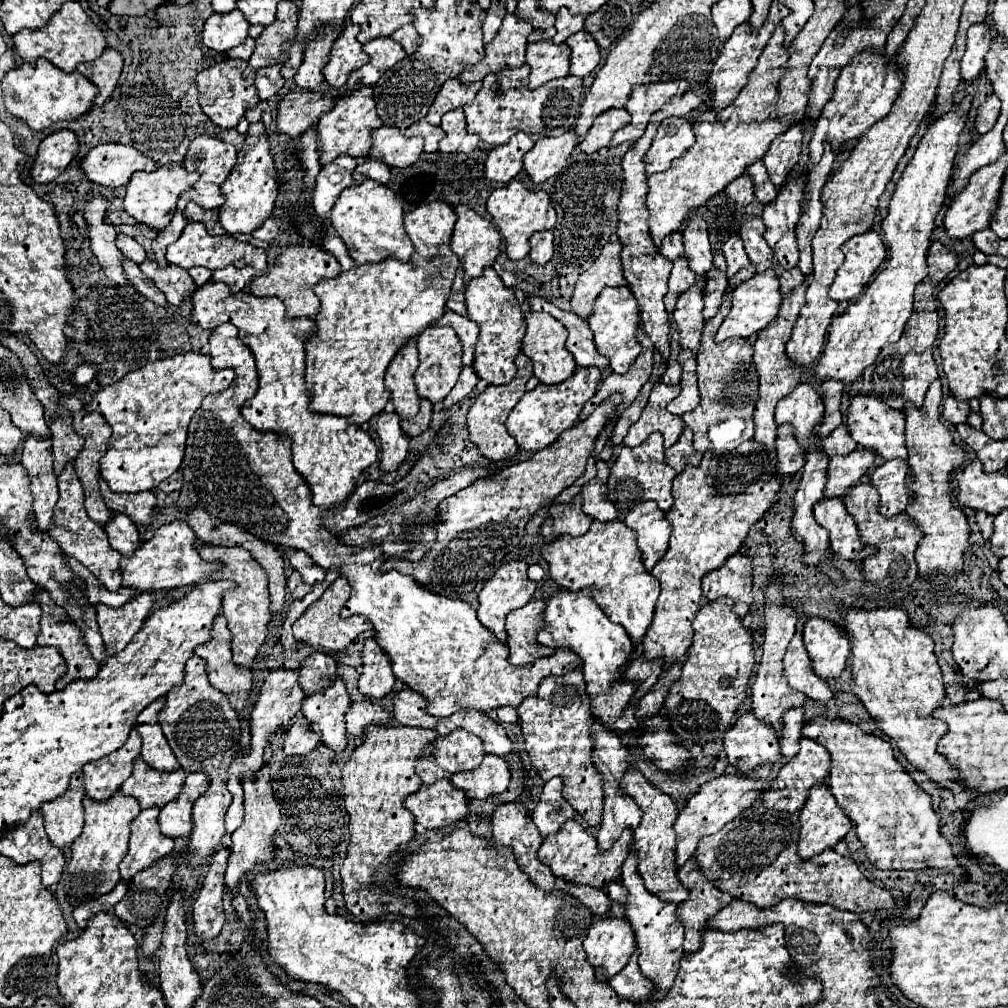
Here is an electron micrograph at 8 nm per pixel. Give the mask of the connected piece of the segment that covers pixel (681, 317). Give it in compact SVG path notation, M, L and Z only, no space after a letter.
M694 285L678 297L676 309L672 313L672 317L678 325L678 331L680 331L680 347L690 349L694 355L698 353L702 327L704 327L702 307L704 307L702 289Z

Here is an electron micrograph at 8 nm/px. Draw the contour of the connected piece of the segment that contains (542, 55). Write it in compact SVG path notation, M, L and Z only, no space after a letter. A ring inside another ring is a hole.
M552 39L530 43L526 49L526 63L530 65L530 89L568 75L570 47L556 45Z

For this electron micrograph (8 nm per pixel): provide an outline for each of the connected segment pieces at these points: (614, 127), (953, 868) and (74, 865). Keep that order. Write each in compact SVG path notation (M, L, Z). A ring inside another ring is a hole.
M608 109L602 113L590 127L584 141L578 145L582 153L596 153L602 147L608 147L612 135L630 123L630 113L626 109Z
M814 717L804 725L802 735L822 743L830 751L830 791L856 823L858 839L864 843L868 859L878 869L942 867L946 873L964 879L964 869L958 865L950 843L940 833L940 819L932 809L930 795L926 795L894 759L888 741L878 735L868 735L842 719L828 717Z
M114 793L106 801L90 801L84 797L84 831L72 843L72 859L68 865L66 877L66 901L72 907L78 907L82 901L98 899L110 893L118 881L118 863L124 859L128 851L128 835L130 835L130 821L140 813L140 805L134 797L126 797Z

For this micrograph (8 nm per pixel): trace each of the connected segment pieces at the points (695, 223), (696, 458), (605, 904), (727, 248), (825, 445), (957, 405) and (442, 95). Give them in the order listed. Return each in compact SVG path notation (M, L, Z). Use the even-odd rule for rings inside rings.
M692 217L686 223L682 237L684 237L684 247L686 247L684 257L688 259L690 269L696 275L706 275L712 267L712 247L708 241L708 223L700 217Z
M686 427L682 437L670 449L666 449L666 463L672 465L676 469L676 473L682 473L682 469L686 469L686 465L694 467L700 461L702 461L702 455L692 449L692 433Z
M565 881L565 891L572 894L578 900L592 911L596 917L606 917L610 915L610 897L594 887L586 887L583 884L570 883Z
M730 237L724 247L722 247L722 255L726 259L726 265L728 265L728 271L726 271L726 277L734 277L734 273L738 273L740 269L744 269L746 265L750 265L750 259L742 247L742 239L740 237Z
M844 425L836 427L828 437L824 437L822 441L822 449L828 457L834 457L834 455L848 455L856 449L856 441L850 437L848 429Z
M948 397L946 403L944 403L944 409L942 409L942 415L946 421L958 425L958 423L966 423L966 417L970 413L970 407L966 401L958 401L956 397Z
M458 77L446 81L446 85L442 85L442 89L438 91L438 97L430 107L430 113L426 115L426 121L430 121L430 125L440 125L440 119L444 113L470 105L478 89L480 89L480 83L462 83Z

